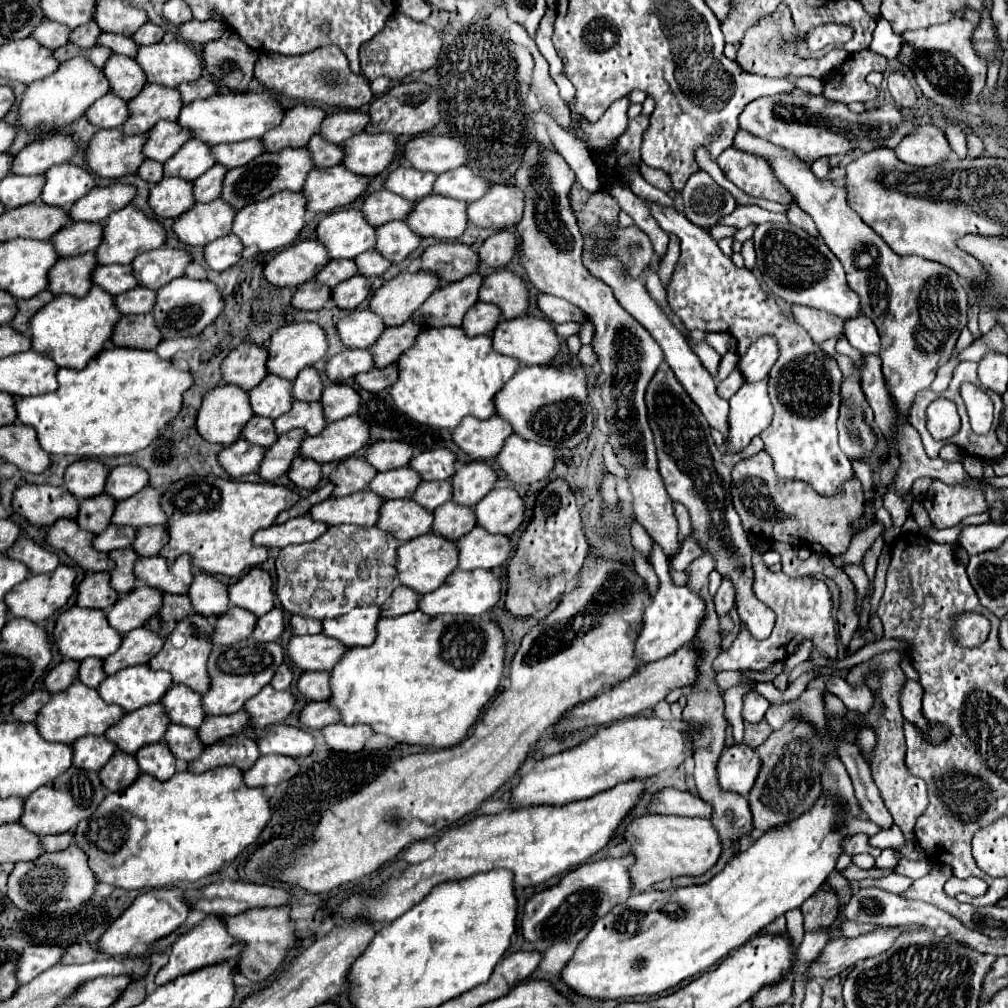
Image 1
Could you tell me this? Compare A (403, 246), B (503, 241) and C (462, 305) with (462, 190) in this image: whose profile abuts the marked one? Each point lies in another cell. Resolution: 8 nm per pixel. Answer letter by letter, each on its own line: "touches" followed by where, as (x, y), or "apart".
A: apart
B: apart
C: apart

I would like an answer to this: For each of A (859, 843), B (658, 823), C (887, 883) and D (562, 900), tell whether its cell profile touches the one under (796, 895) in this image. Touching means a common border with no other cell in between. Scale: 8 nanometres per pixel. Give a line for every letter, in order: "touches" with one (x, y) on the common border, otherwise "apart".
A: touches (840, 844)
B: touches (642, 891)
C: apart
D: touches (604, 915)

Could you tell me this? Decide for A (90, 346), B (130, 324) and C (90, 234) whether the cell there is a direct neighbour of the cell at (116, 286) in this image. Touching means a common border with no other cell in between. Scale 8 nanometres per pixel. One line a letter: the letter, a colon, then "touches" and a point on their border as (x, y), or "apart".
A: touches (104, 289)
B: apart
C: apart

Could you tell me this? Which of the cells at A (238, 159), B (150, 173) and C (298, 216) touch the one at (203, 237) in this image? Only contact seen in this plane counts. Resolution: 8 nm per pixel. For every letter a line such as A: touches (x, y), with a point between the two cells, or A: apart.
A: apart
B: apart
C: touches (233, 221)

